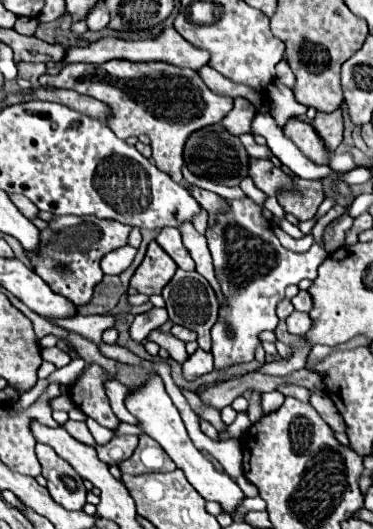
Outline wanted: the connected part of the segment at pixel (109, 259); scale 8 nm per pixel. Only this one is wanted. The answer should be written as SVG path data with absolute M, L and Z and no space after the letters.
M127 246L127 248L117 248L115 252L109 252L107 256L103 256L101 260L101 268L105 274L111 274L111 276L119 276L121 272L125 272L129 268L129 264L133 262L137 250L133 246Z

